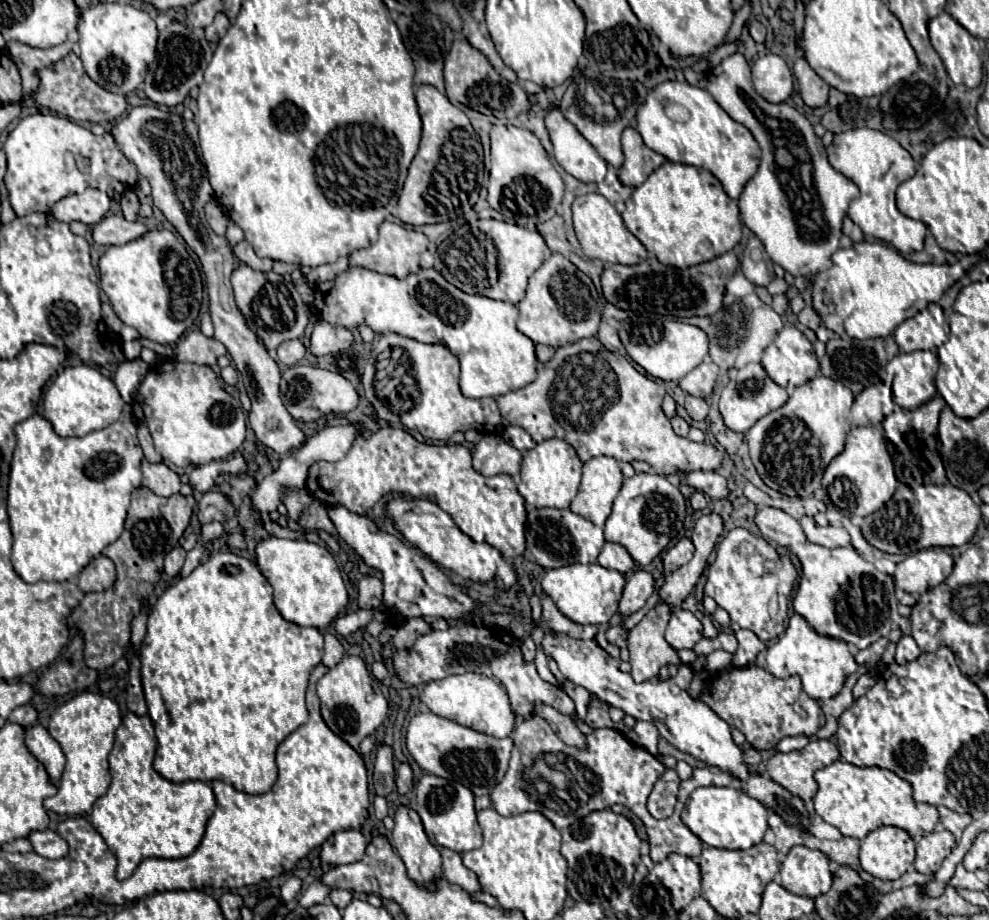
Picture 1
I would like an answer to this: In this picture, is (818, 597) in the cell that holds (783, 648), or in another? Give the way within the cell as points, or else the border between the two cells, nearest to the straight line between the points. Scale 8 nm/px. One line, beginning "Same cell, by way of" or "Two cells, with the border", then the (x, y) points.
Two cells, with the border (791, 612), (797, 613), (807, 620), (809, 626), (817, 634), (842, 640), (851, 647)

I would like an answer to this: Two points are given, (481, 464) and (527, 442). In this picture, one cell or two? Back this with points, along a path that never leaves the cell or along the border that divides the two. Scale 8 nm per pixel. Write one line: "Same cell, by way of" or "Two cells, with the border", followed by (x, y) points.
Two cells, with the border (499, 433), (508, 443), (512, 444), (512, 447), (517, 448), (517, 450), (520, 450), (523, 454)

